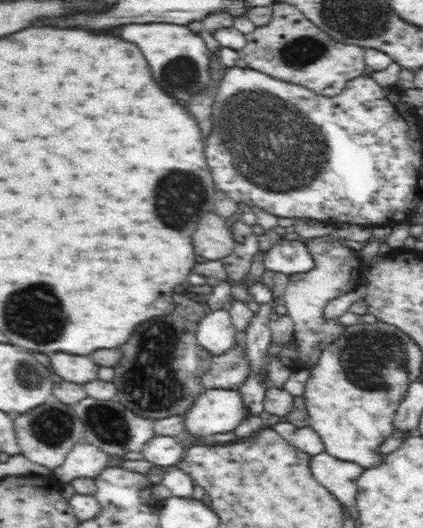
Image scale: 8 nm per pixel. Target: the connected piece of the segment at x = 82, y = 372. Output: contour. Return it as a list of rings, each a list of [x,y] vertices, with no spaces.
[[[58,351],[57,354],[49,354],[49,359],[52,371],[59,379],[85,384],[98,378],[99,365],[89,355],[69,355]]]

